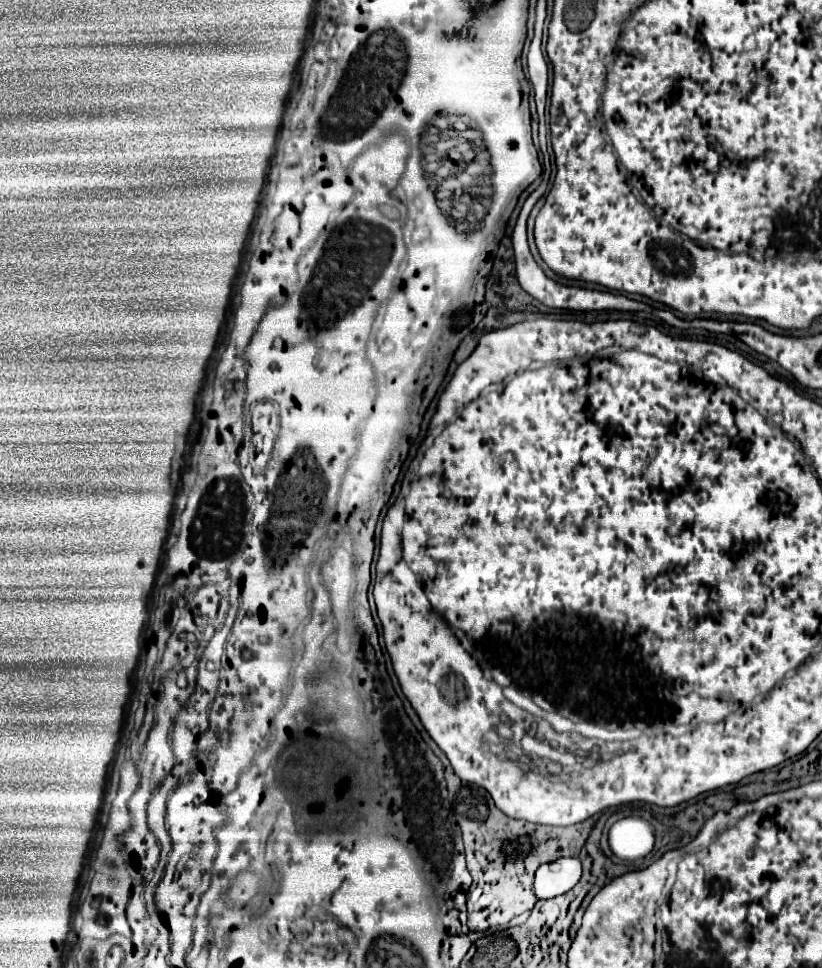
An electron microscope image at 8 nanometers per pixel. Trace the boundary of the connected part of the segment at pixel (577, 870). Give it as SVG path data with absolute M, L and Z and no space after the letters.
M558 859L554 863L546 863L536 871L534 893L538 899L552 899L570 891L582 875L582 867L578 859Z

